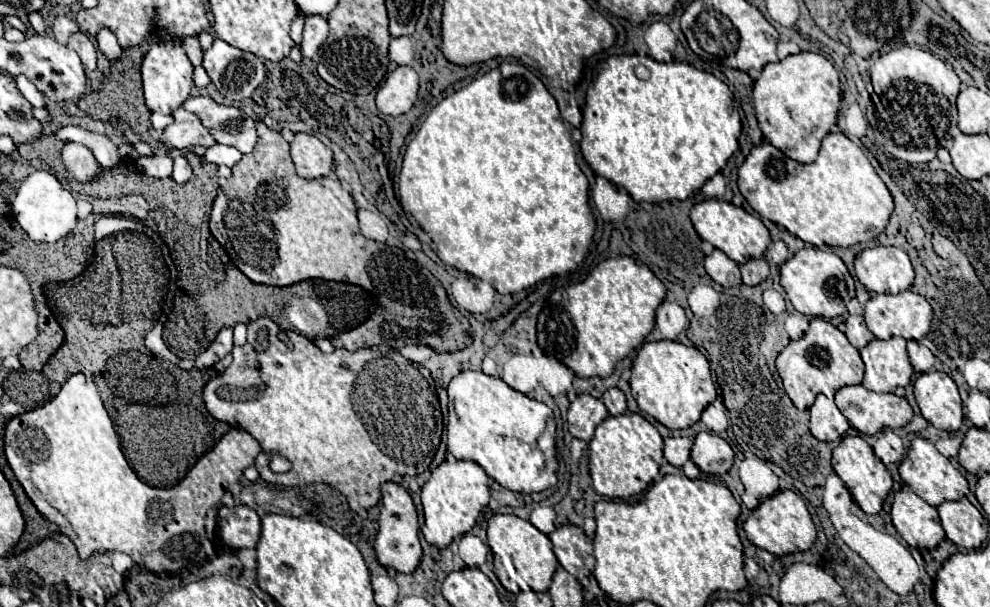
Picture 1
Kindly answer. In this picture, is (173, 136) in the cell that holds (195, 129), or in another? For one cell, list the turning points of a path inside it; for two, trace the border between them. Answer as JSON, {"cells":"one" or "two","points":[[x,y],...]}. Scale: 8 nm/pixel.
{"cells":"one","points":[[176,139]]}

